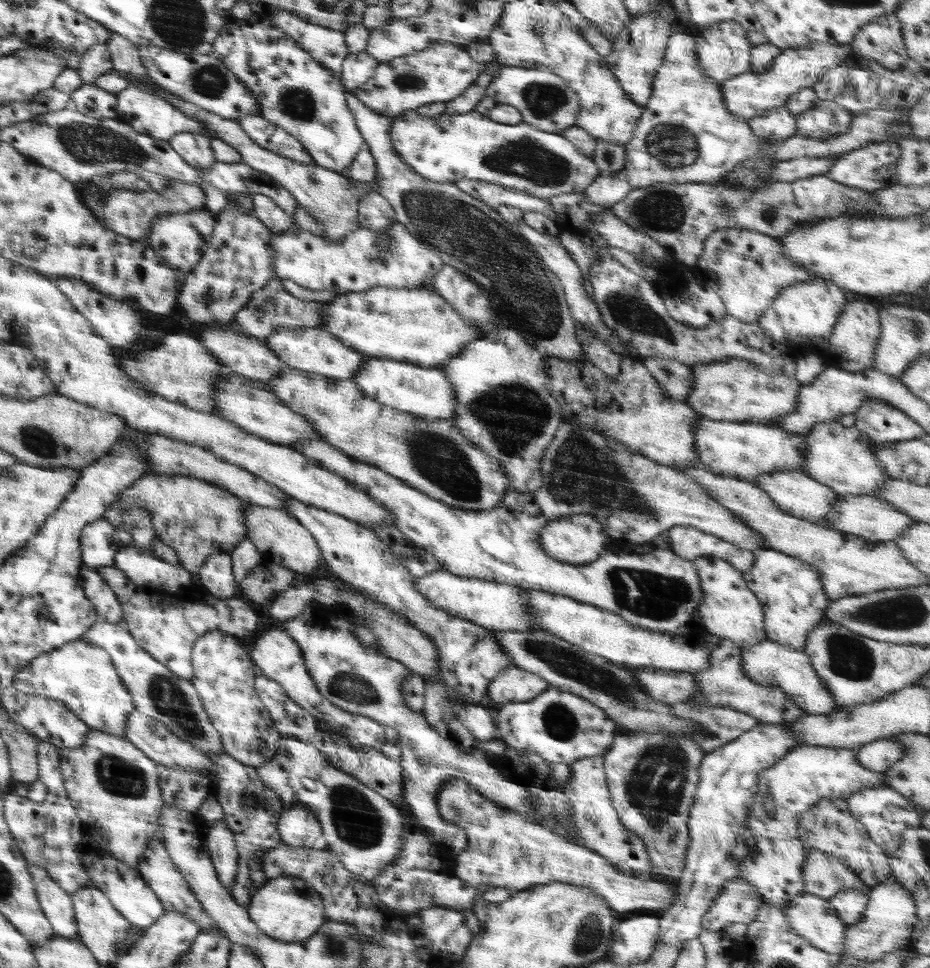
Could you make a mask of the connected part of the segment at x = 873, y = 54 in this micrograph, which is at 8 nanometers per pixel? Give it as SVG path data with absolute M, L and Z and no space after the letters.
M895 13L868 21L850 43L853 52L872 58L888 70L901 69L910 62L901 26Z

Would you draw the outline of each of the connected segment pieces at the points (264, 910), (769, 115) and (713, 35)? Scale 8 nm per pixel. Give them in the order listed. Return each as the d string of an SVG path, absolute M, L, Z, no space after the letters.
M296 877L268 880L256 890L247 911L252 922L266 936L287 943L310 938L326 920L322 897L308 881Z
M778 107L765 112L762 116L748 120L754 135L760 139L788 139L796 133L796 114L791 113L786 107Z
M723 20L713 26L699 29L698 38L700 41L694 49L698 53L698 65L702 67L704 75L723 82L750 70L750 51L754 45L749 42L747 31L735 20Z

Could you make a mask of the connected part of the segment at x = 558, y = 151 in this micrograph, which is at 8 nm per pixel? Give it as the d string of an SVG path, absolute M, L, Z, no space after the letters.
M475 109L454 116L450 114L436 117L420 116L415 110L404 111L398 116L392 116L390 137L396 153L400 155L400 159L404 159L404 163L408 163L420 176L436 182L452 183L462 179L476 179L548 199L556 195L583 192L600 174L594 161L580 154L576 146L561 134L544 132L536 128L536 125L532 126L524 121L518 124L500 124L480 116Z

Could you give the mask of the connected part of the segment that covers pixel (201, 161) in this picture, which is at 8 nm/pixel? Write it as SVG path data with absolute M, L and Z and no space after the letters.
M179 132L170 140L170 146L196 169L210 169L216 163L215 154L211 145L211 137L204 133Z

